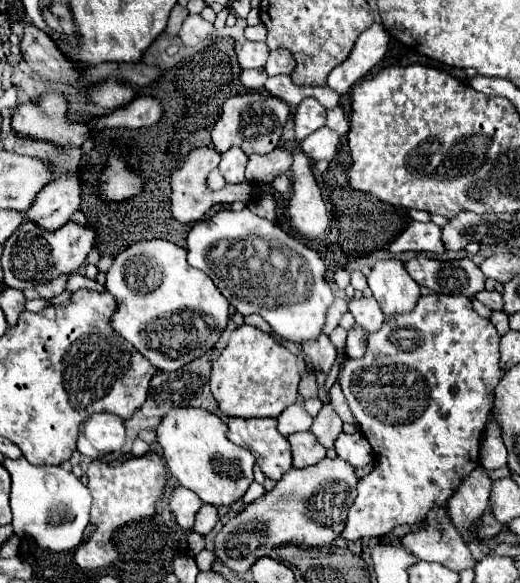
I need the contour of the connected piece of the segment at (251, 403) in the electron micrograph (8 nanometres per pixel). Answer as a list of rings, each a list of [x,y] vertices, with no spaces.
[[[239,325],[223,349],[223,353],[213,361],[211,367],[211,393],[215,401],[219,403],[219,409],[225,417],[243,417],[243,419],[253,419],[253,417],[277,417],[285,407],[295,403],[297,395],[297,385],[299,385],[299,373],[297,373],[297,357],[293,357],[291,351],[283,349],[277,345],[267,333],[253,325]]]

